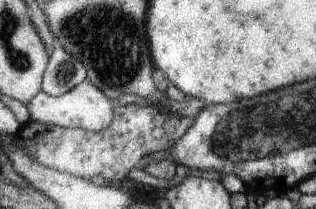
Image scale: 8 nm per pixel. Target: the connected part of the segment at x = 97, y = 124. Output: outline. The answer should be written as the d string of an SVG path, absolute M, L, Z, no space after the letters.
M88 79L72 87L62 97L50 97L44 91L40 91L36 97L32 97L30 103L26 103L26 109L32 123L42 123L46 127L62 127L62 129L84 129L88 133L106 131L114 119L114 109L110 105L110 99L100 89L96 89Z

